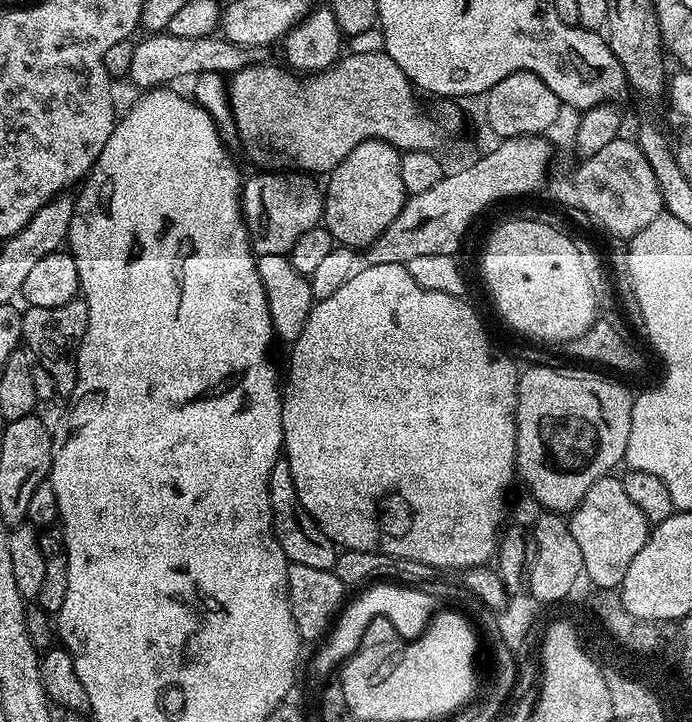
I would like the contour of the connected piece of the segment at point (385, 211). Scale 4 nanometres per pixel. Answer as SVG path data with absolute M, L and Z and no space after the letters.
M367 140L350 150L346 158L336 168L333 168L327 177L328 189L323 189L324 214L322 217L323 227L327 228L337 245L357 250L367 249L368 245L380 237L382 230L398 218L406 199L406 193L402 186L402 173L400 170L399 148L390 146L381 140Z

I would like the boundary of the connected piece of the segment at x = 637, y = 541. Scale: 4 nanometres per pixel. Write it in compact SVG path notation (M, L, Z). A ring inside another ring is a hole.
M609 474L598 478L590 490L582 498L582 502L577 506L575 512L571 513L570 523L574 538L578 538L578 548L582 550L582 562L584 563L584 576L593 584L592 588L599 589L619 589L620 583L626 578L626 570L630 570L630 562L638 555L638 550L646 546L650 531L650 522L630 502L630 497L626 495L626 486L619 475Z

